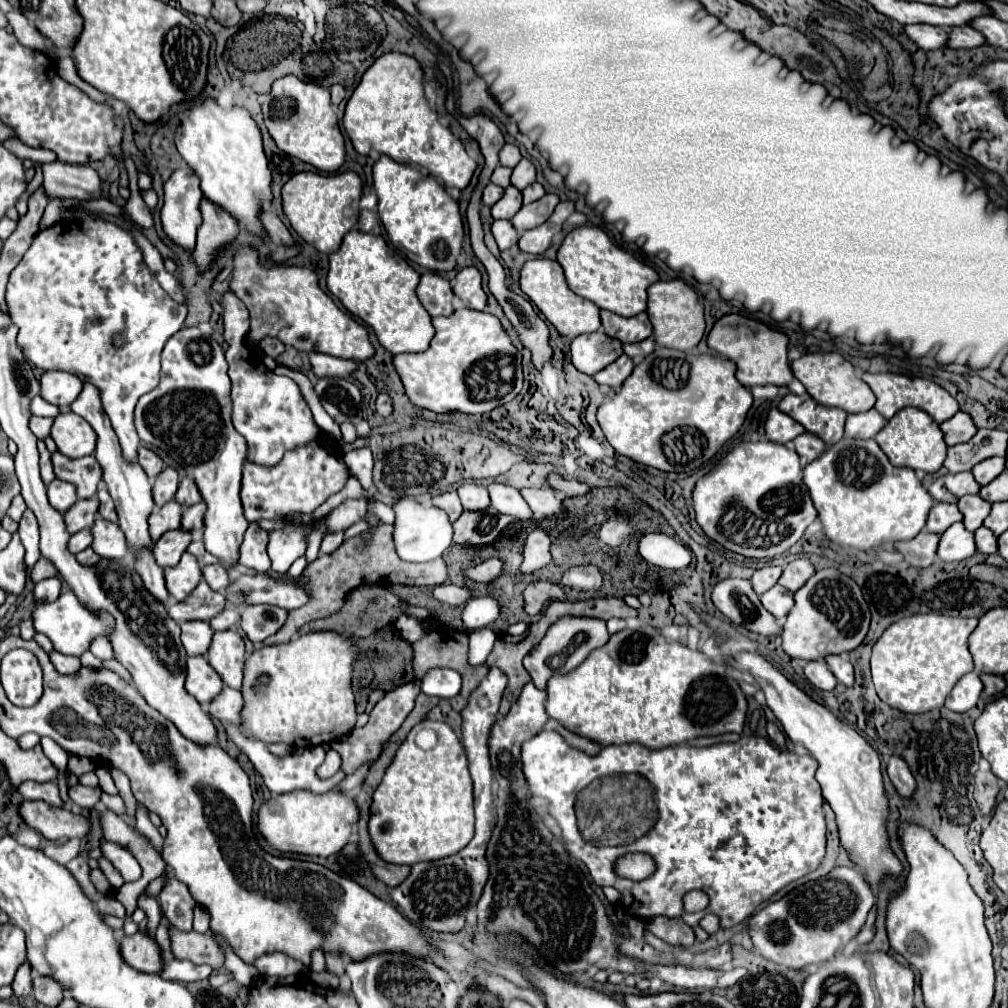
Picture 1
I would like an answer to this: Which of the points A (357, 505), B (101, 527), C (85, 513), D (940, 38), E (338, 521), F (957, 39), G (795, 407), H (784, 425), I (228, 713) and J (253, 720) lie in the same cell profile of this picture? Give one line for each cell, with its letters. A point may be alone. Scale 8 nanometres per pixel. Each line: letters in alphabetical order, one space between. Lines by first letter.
A E
B
C
D
F
G
H
I
J

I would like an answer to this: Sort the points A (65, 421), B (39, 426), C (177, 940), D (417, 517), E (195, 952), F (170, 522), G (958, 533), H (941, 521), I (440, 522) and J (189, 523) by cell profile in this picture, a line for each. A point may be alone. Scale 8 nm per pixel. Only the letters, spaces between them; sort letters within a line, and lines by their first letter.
A
B
C E
D I
F
G
H
J

